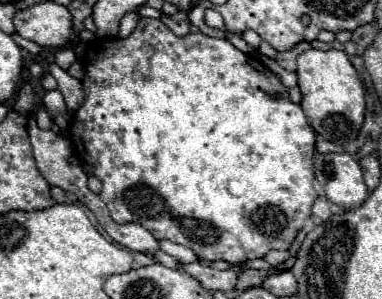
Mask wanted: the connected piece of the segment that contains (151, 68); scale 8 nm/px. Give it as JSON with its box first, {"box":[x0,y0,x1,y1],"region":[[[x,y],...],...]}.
{"box":[72,18,318,262],"region":[[[140,18],[134,32],[128,38],[100,38],[88,44],[84,54],[84,104],[74,114],[72,122],[72,138],[74,146],[80,152],[84,164],[92,168],[92,174],[102,182],[100,198],[110,210],[114,222],[136,222],[144,226],[148,232],[154,234],[156,240],[170,240],[192,248],[200,258],[214,262],[214,260],[228,260],[228,262],[246,262],[254,258],[262,258],[268,250],[288,250],[292,240],[296,238],[298,230],[304,228],[306,220],[312,214],[312,202],[318,196],[314,190],[314,132],[308,126],[308,120],[302,108],[290,102],[284,84],[260,62],[250,64],[250,58],[236,50],[228,40],[210,38],[202,32],[186,34],[178,38],[162,20],[154,18]]]}

